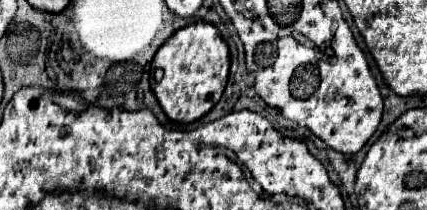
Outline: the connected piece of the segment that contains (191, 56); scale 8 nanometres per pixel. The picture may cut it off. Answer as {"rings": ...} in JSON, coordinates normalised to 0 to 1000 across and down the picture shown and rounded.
{"rings":[[[482,100],[450,110],[440,129],[417,138],[365,252],[356,290],[361,329],[379,329],[384,367],[361,395],[356,433],[393,548],[398,576],[464,576],[478,557],[520,462],[534,319],[539,319],[539,252],[534,214],[520,195],[515,157],[501,119]]]}

